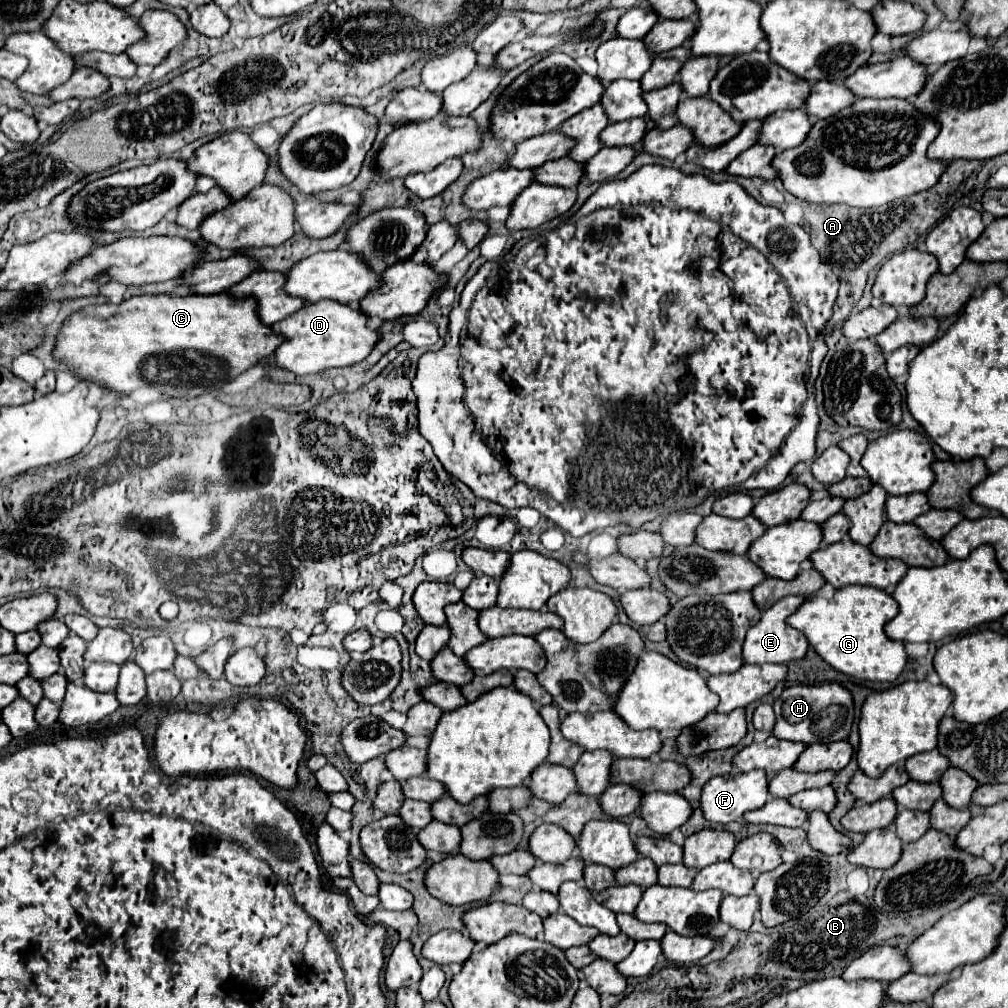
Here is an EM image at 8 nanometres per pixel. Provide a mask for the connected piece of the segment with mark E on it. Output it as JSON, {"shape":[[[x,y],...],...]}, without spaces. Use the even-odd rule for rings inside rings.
{"shape":[[[791,595],[791,597],[783,597],[779,603],[763,611],[761,621],[755,627],[751,627],[751,631],[747,631],[747,637],[743,643],[743,663],[763,665],[763,663],[789,663],[793,659],[803,659],[809,643],[803,633],[795,631],[793,627],[787,627],[787,621],[785,621],[803,601],[805,597]]]}

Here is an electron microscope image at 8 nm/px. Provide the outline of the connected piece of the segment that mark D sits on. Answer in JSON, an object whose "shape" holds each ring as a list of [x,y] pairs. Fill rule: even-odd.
{"shape":[[[331,299],[307,303],[295,315],[273,325],[277,333],[287,337],[287,341],[275,351],[279,367],[297,375],[309,375],[331,367],[349,367],[361,363],[379,341],[379,331],[369,329],[367,321],[369,317],[359,307],[343,305]]]}

